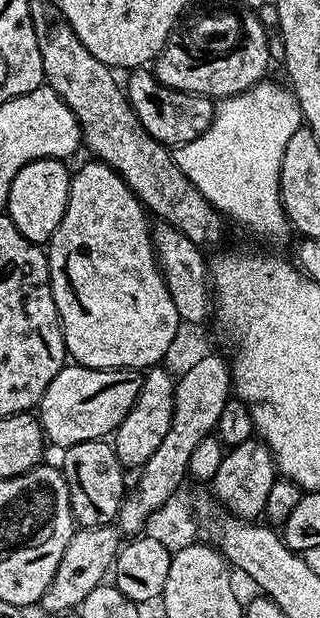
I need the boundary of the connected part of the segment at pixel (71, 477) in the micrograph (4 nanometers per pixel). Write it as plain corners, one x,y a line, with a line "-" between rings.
110,440
86,441
62,450
61,468
69,483
69,503
76,526
84,529
112,524
118,518
125,496
124,466
119,464

